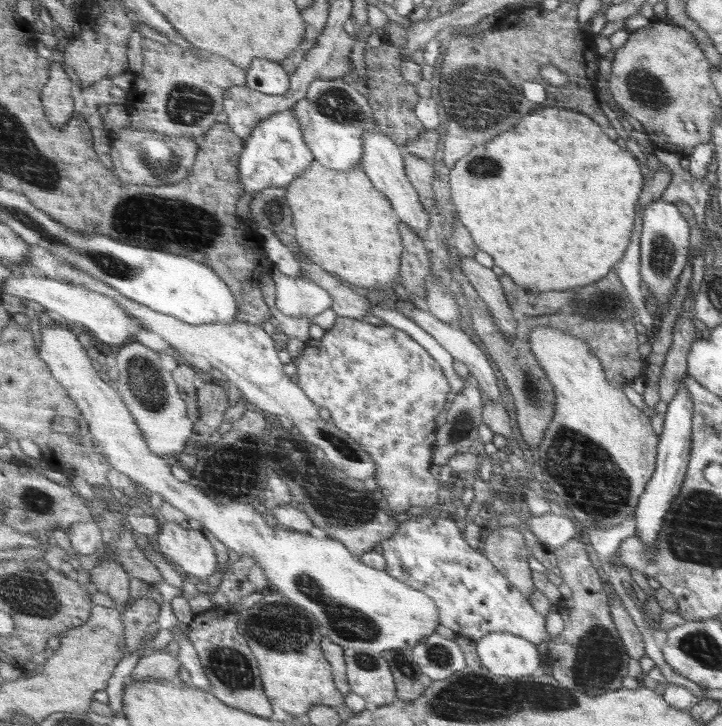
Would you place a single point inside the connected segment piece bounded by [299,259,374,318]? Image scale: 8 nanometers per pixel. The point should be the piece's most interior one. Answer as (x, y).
(346, 303)

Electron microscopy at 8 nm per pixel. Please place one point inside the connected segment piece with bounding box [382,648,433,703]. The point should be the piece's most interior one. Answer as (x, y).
(411, 682)

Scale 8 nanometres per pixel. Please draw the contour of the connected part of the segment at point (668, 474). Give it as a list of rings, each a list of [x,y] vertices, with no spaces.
[[[679,384],[677,395],[667,404],[666,416],[661,434],[661,444],[658,447],[657,471],[650,480],[646,493],[641,496],[635,512],[636,532],[635,536],[646,547],[653,546],[661,532],[665,516],[672,506],[672,502],[681,492],[681,485],[688,474],[689,458],[693,446],[693,397],[688,388]]]

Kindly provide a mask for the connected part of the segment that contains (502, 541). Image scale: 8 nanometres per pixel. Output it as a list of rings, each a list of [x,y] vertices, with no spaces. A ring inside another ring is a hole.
[[[499,526],[494,531],[485,528],[481,550],[526,597],[536,589],[527,561],[530,550],[518,527]]]

